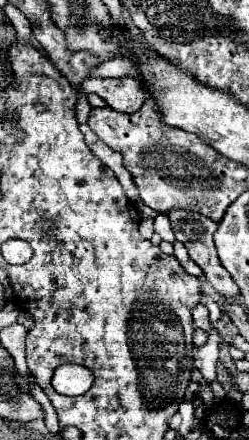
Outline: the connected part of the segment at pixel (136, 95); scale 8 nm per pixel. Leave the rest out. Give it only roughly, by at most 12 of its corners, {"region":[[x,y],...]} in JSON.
{"region":[[85,79],[115,111],[137,111],[149,97],[141,79]]}

